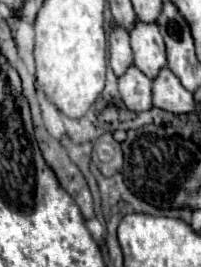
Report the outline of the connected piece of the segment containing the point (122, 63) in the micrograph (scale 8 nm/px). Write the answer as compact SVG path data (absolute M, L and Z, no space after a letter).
M112 21L110 23L110 41L108 43L110 43L110 67L120 77L128 69L128 65L134 61L128 31Z

